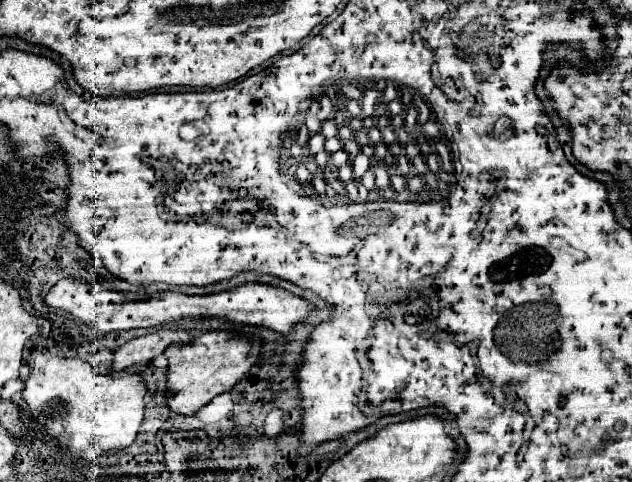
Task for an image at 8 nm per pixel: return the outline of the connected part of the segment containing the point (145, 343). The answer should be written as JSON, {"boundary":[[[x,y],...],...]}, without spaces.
{"boundary":[[[158,329],[152,331],[148,335],[142,337],[134,337],[130,341],[126,341],[124,345],[120,345],[116,349],[116,357],[114,357],[114,371],[124,371],[128,367],[134,367],[138,363],[148,363],[154,357],[158,357],[160,353],[164,353],[170,345],[178,345],[178,343],[188,343],[194,339],[198,331],[196,329]]]}

